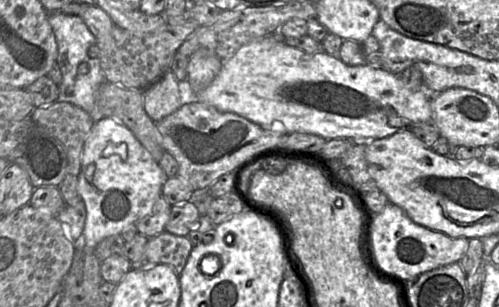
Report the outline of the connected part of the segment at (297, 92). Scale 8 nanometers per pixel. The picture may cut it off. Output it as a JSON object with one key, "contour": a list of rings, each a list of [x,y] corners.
{"contour":[[[278,33],[241,46],[223,62],[220,72],[207,88],[196,94],[197,100],[219,111],[238,114],[267,130],[283,134],[303,132],[319,135],[327,140],[376,140],[411,129],[419,123],[431,123],[432,97],[433,94],[424,88],[409,89],[400,75],[384,68],[373,68],[366,63],[349,66],[323,49],[306,53],[288,45]]]}

